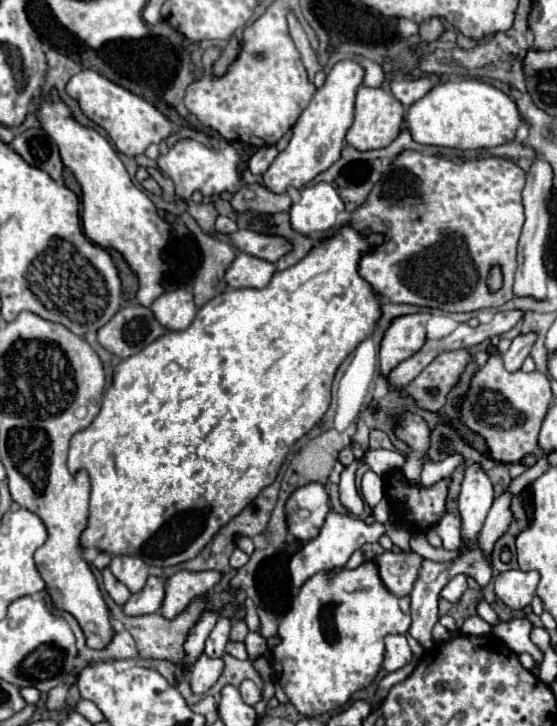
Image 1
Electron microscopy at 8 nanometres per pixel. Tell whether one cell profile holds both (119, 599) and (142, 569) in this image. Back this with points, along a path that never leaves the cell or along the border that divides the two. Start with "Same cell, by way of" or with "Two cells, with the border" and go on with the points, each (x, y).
Two cells, with the border (108, 567), (110, 568), (112, 575), (118, 581), (120, 581), (120, 583), (123, 583), (130, 590), (131, 594)

